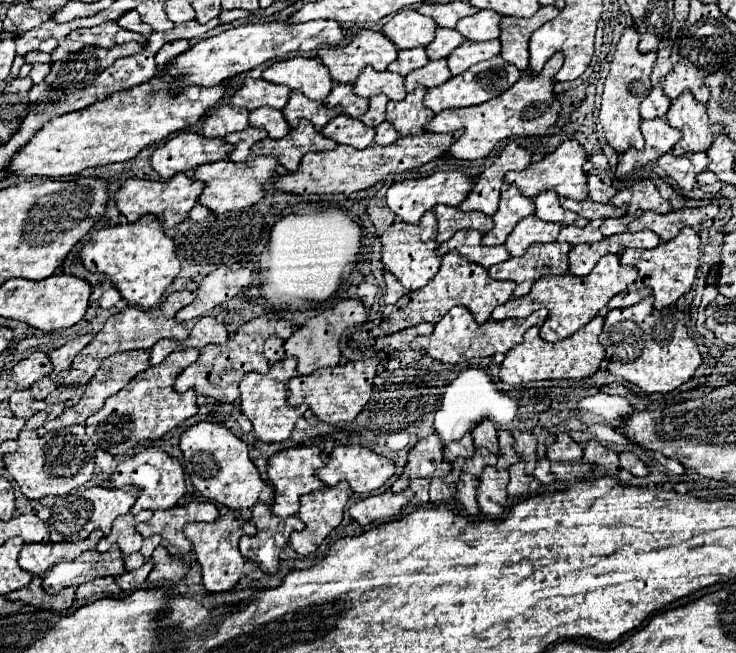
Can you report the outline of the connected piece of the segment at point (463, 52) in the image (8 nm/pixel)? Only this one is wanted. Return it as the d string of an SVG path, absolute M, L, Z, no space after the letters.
M465 40L463 46L459 46L457 50L453 50L447 58L449 62L449 70L453 76L465 72L467 68L471 68L477 62L489 60L493 56L497 56L501 50L501 42L499 40L489 40L489 42L471 42Z

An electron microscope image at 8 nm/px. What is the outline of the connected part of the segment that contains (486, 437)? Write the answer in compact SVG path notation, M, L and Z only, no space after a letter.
M481 422L481 424L471 432L471 436L473 436L473 442L475 442L477 448L483 446L483 448L487 448L487 450L493 452L493 454L499 452L497 430L495 430L495 426L493 426L491 422Z

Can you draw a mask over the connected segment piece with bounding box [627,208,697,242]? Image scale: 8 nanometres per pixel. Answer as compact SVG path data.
M683 208L683 210L671 210L667 214L657 214L657 212L643 212L639 218L635 218L627 230L629 232L639 232L639 230L653 230L663 242L675 238L681 228L689 226L689 216L697 208Z

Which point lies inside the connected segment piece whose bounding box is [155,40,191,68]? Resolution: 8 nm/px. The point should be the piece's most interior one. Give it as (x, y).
(171, 49)

